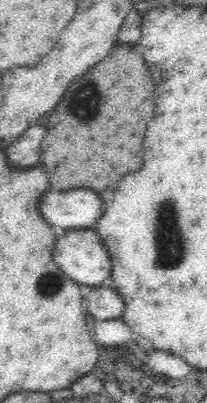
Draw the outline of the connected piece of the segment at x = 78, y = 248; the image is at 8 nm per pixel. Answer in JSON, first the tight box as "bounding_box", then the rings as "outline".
{"bounding_box":[52,228,111,287],"outline":[[[95,228],[69,229],[55,241],[52,259],[76,283],[91,287],[106,285],[111,277],[111,261],[107,248]]]}

